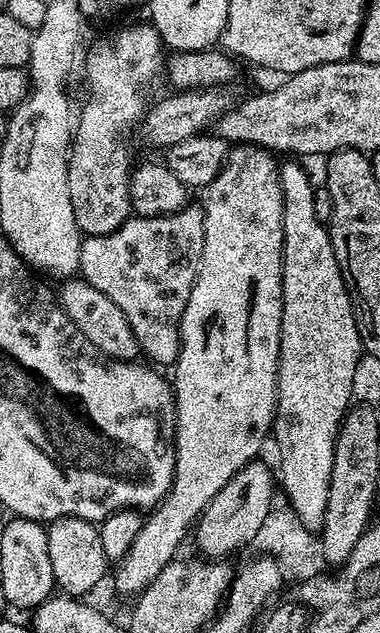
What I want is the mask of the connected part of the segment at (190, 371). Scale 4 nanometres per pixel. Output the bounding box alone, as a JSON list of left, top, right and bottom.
[113,146,283,598]

